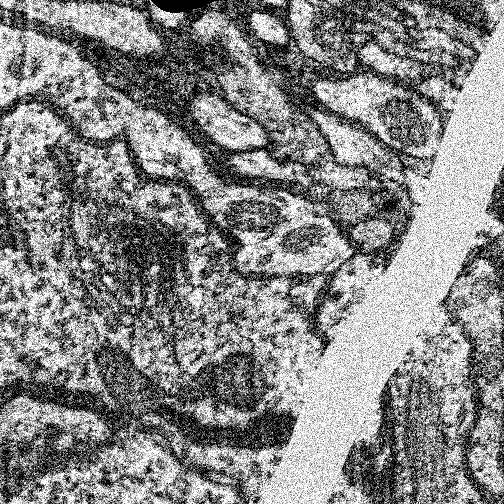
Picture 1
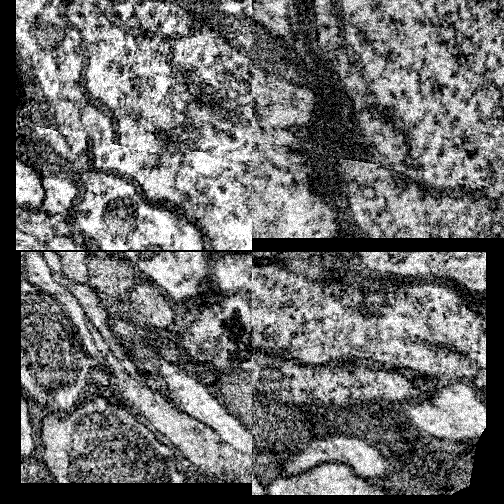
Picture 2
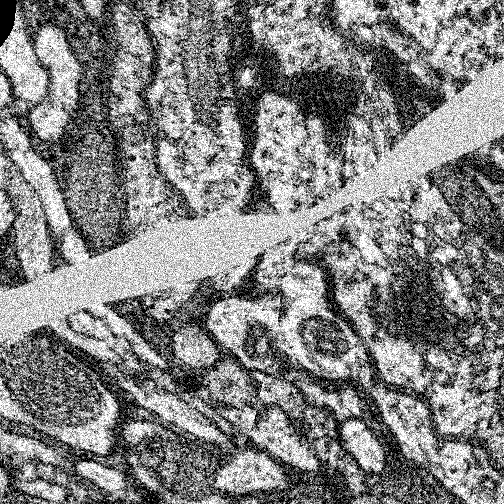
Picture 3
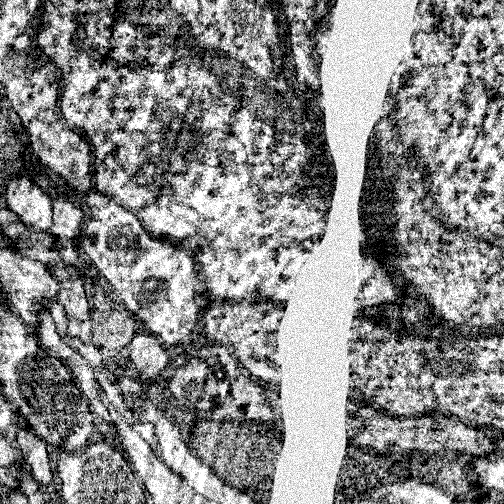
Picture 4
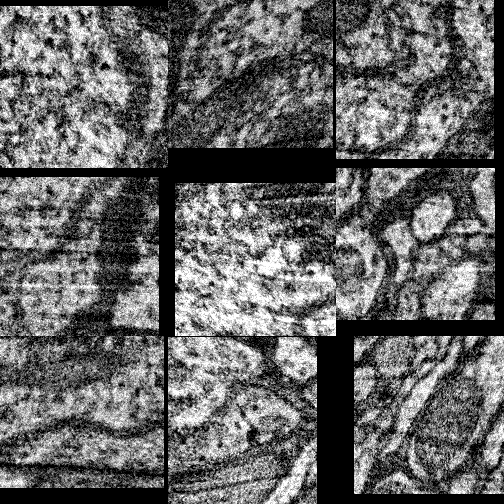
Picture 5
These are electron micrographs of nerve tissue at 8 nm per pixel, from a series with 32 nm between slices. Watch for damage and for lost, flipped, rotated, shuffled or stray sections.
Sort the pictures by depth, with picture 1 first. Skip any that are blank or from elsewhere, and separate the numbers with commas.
1, 3, 5, 4, 2

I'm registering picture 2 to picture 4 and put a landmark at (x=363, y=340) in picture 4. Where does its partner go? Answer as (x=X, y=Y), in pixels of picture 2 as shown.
(x=275, y=288)

